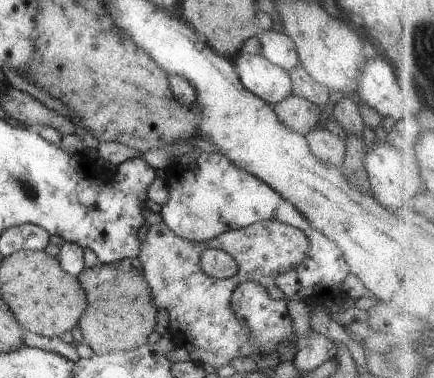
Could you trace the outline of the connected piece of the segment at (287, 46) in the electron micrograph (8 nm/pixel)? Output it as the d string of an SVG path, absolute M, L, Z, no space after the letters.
M256 28L256 34L261 46L261 56L268 62L282 67L290 72L300 62L295 44L288 38L287 34L274 29L263 30Z

